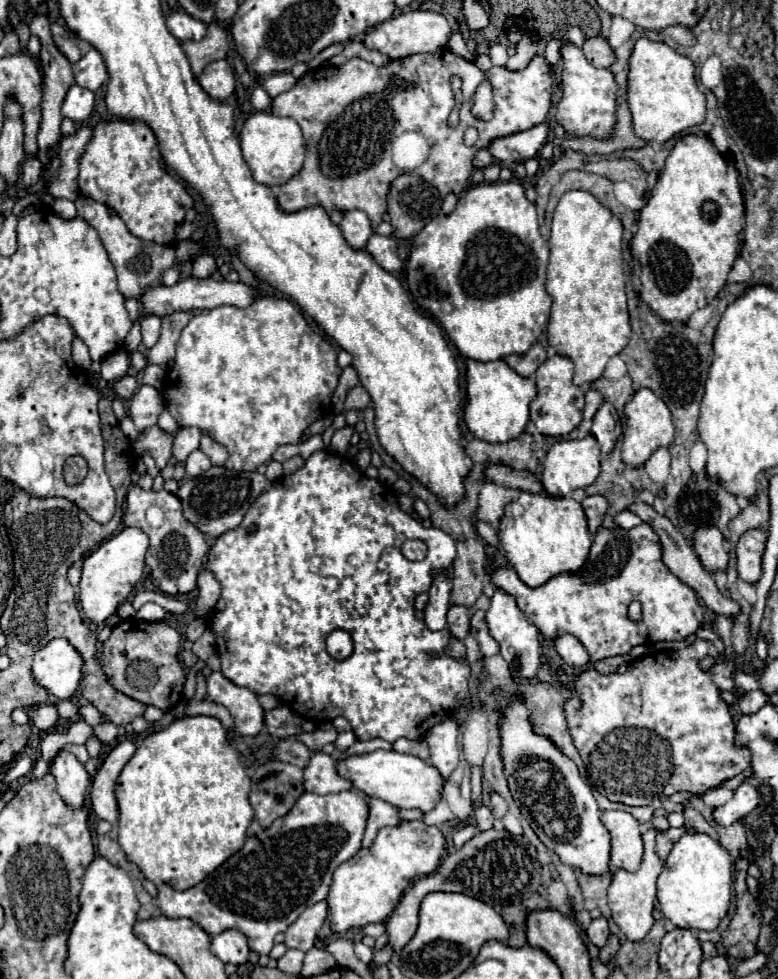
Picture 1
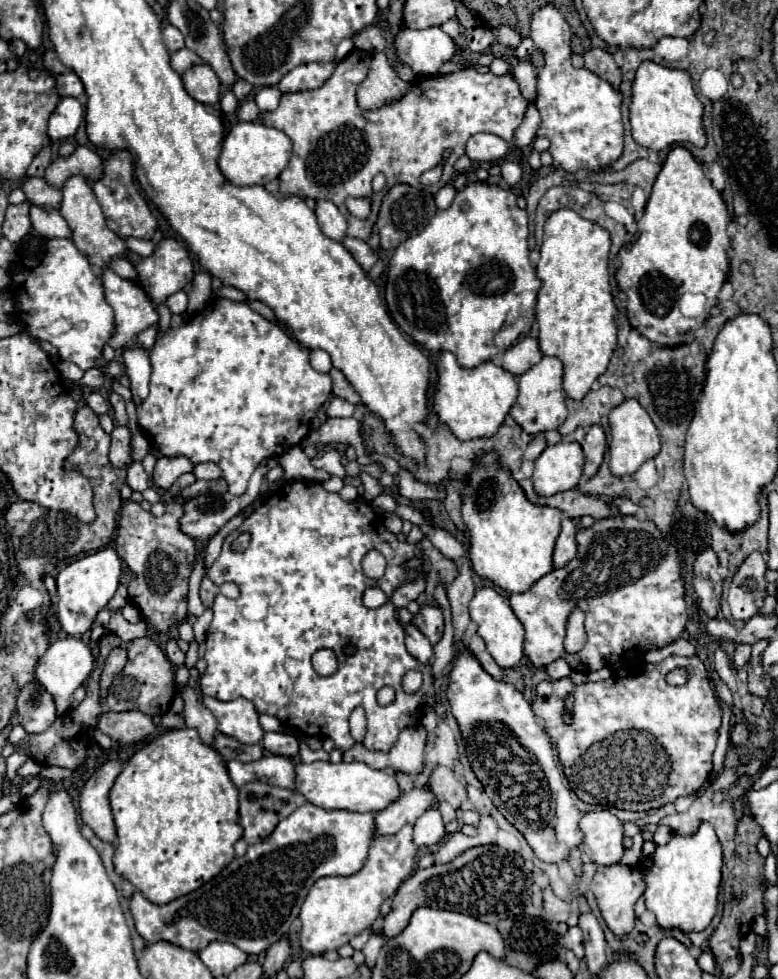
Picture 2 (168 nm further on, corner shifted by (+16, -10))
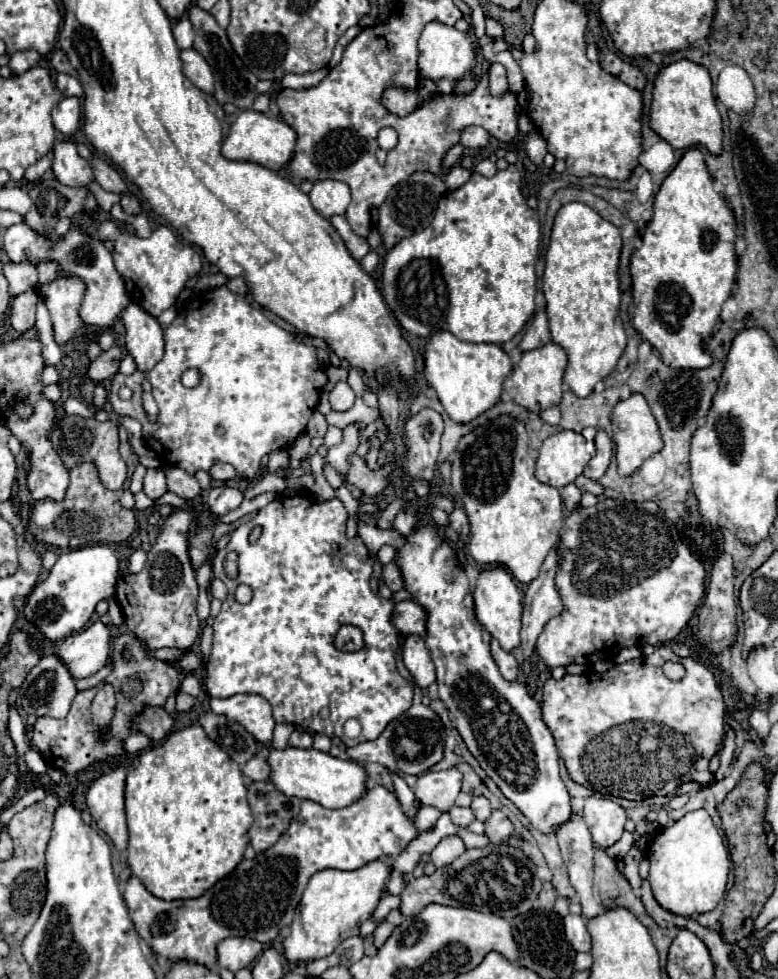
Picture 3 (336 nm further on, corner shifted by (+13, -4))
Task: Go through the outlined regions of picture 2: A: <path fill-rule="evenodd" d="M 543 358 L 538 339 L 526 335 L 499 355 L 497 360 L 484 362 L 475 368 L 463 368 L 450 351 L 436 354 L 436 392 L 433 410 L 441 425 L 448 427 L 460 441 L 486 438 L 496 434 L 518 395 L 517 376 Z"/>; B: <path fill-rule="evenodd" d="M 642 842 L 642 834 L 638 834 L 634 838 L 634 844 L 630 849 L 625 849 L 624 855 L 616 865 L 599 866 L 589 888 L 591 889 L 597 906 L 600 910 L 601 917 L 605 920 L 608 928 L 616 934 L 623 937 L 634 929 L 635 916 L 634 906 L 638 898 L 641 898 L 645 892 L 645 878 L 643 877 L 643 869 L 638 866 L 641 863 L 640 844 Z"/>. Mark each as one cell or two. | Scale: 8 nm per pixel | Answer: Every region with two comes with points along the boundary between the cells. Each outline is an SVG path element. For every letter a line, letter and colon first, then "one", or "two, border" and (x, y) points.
A: two, border (496, 360), (499, 365), (516, 377)
B: one

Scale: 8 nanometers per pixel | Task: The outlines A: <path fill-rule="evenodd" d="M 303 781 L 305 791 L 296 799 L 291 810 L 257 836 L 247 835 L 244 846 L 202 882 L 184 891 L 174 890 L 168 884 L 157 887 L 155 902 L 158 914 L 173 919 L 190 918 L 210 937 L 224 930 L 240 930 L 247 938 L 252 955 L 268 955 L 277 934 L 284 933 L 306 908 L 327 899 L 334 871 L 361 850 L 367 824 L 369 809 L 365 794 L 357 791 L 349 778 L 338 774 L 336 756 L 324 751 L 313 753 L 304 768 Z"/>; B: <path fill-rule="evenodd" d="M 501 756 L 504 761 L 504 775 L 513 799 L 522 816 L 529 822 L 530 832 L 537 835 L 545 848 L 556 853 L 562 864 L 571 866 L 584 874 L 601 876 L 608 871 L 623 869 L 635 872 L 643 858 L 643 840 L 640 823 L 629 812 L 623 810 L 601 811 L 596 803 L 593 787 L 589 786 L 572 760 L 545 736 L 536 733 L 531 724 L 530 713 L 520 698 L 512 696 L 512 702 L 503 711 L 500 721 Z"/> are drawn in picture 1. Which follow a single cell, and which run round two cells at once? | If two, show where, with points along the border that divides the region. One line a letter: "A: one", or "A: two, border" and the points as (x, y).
A: two, border (305, 791), (318, 794), (346, 789), (356, 791)
B: two, border (603, 811), (600, 815), (600, 821), (610, 836), (609, 863), (611, 867)

